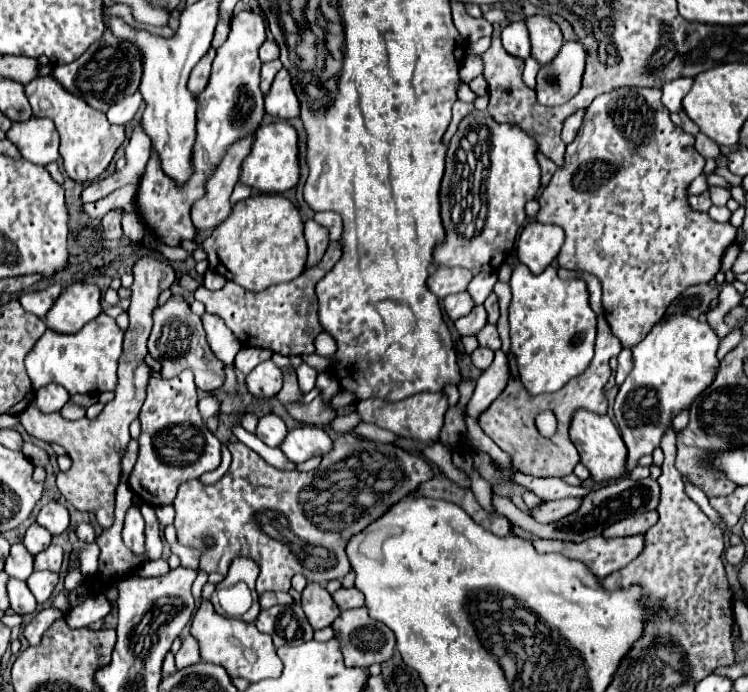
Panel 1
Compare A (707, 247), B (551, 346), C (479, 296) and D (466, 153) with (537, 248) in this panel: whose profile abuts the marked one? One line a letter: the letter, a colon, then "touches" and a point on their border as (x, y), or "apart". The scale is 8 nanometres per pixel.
A: touches (557, 226)
B: touches (530, 270)
C: apart
D: touches (518, 235)

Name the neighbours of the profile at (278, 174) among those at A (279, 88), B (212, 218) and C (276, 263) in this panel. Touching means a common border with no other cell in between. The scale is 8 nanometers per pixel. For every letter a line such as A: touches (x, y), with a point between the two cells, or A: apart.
A: touches (281, 119)
B: touches (245, 158)
C: touches (270, 192)

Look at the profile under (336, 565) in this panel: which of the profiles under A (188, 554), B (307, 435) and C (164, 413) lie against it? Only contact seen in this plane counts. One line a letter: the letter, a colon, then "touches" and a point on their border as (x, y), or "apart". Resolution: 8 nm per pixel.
A: touches (188, 544)
B: touches (330, 450)
C: touches (179, 487)

